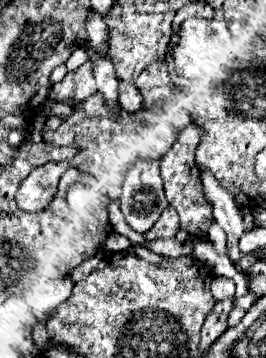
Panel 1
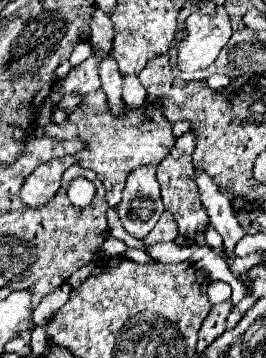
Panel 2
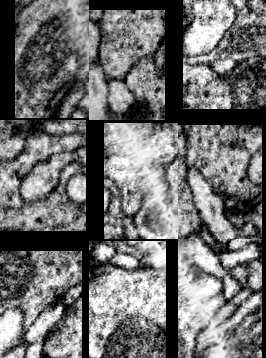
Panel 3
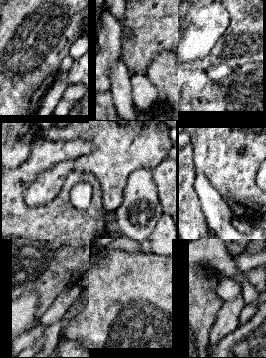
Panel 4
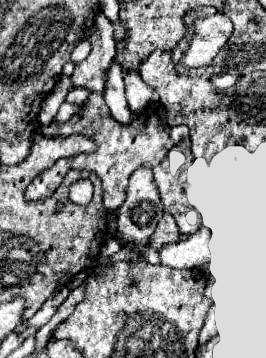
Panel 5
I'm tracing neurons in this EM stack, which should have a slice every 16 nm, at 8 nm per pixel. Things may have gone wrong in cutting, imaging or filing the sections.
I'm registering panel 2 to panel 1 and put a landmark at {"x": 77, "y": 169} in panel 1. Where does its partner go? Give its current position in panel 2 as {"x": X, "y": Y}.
{"x": 79, "y": 164}

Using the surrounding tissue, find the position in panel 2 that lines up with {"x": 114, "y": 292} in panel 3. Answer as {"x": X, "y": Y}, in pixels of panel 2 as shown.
{"x": 124, "y": 286}

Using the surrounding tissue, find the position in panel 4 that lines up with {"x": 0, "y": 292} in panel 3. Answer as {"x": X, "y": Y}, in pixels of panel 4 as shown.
{"x": 16, "y": 273}

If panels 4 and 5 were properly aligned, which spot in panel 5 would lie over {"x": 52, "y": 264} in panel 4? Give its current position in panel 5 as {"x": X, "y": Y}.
{"x": 41, "y": 266}

